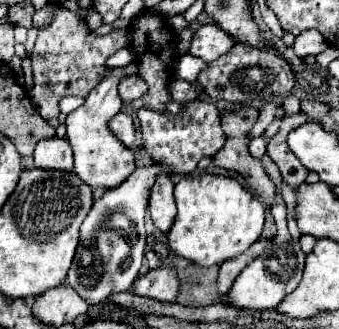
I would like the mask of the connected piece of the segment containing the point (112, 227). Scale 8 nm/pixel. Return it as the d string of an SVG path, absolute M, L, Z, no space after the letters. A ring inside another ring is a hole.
M149 163L145 167L137 167L121 187L105 191L101 199L93 201L93 207L81 225L75 259L67 273L69 285L87 303L91 305L101 303L111 293L121 293L131 289L131 283L139 275L145 255L145 243L147 243L145 211L149 205L151 187L155 185L155 179L163 173L173 175L173 169L163 167L163 163ZM117 215L125 217L125 225L113 221Z

